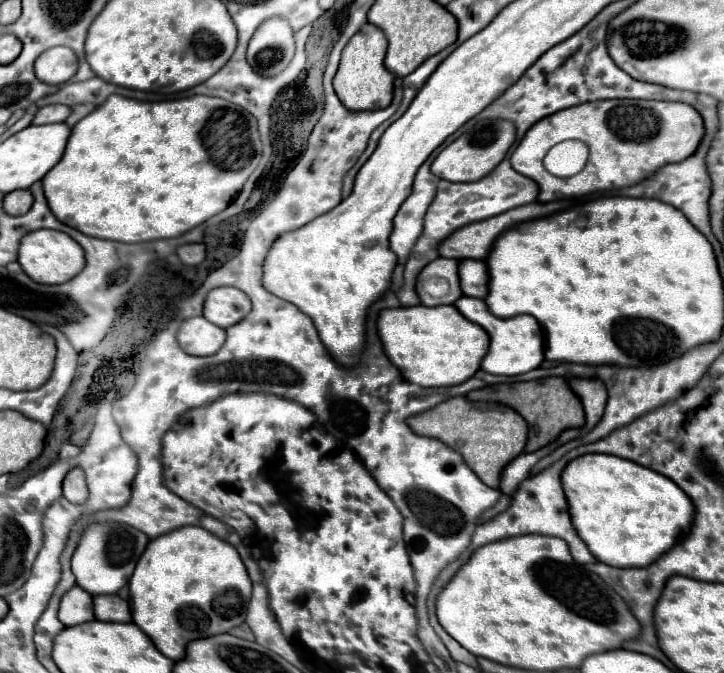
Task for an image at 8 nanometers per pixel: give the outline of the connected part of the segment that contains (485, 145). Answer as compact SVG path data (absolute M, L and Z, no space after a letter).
M481 120L469 132L463 132L455 142L439 152L431 164L431 172L449 182L475 182L487 176L509 152L517 136L515 124L511 120Z

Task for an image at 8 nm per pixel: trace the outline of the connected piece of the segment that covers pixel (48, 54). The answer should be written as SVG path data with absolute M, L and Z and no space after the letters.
M55 46L55 48L45 50L35 60L35 74L41 82L59 86L75 76L77 66L79 66L79 62L77 62L77 56L71 48Z

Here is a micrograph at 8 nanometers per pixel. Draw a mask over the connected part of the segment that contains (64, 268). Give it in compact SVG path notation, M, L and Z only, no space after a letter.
M35 230L23 236L17 262L39 284L63 284L77 276L85 268L85 252L83 248L65 232L59 230Z

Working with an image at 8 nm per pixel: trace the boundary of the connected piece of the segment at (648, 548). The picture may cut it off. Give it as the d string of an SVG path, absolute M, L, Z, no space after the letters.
M585 454L561 474L569 512L591 554L619 568L645 568L691 532L693 500L667 476L611 454Z

